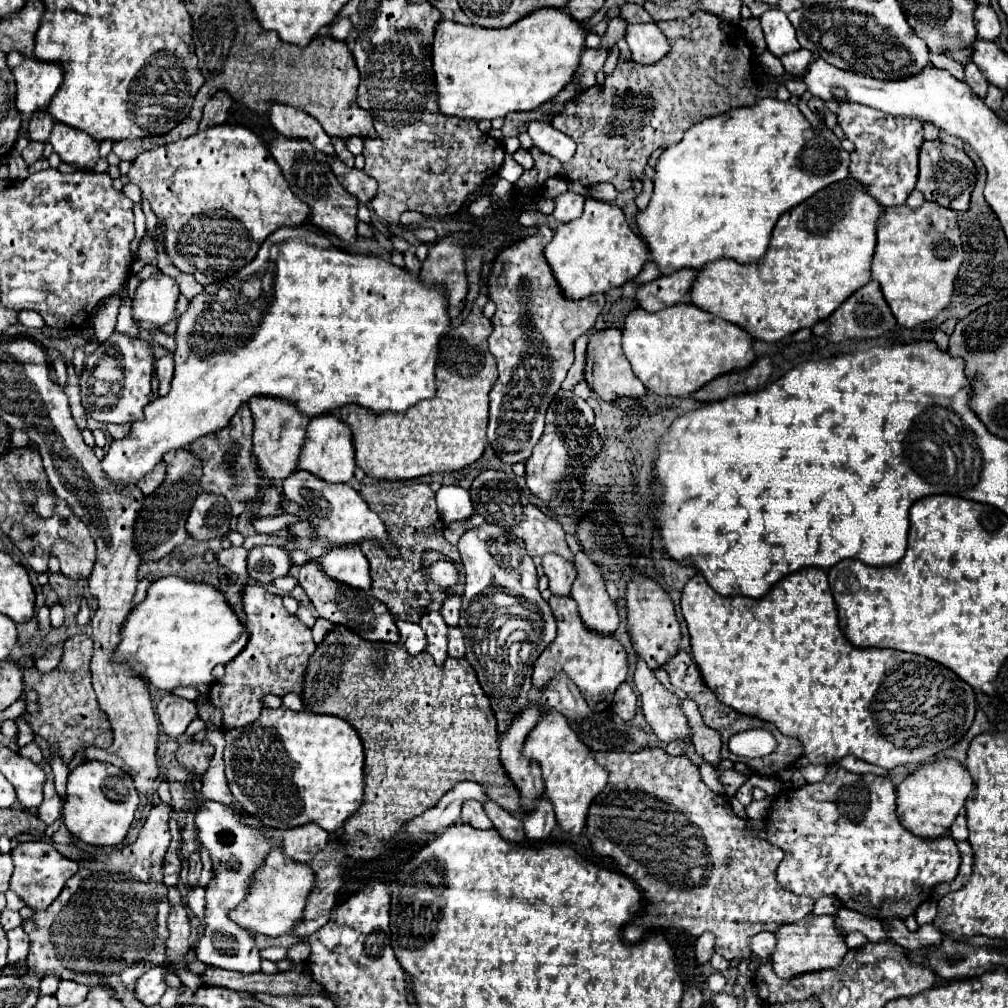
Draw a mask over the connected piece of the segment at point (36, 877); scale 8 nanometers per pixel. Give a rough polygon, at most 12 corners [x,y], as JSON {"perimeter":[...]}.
{"perimeter":[[22,842],[10,852],[10,890],[46,910],[78,862],[52,844]]}

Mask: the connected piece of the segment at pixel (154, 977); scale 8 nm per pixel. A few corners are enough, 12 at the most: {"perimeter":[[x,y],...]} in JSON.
{"perimeter":[[152,966],[136,982],[136,998],[158,1006],[168,966]]}

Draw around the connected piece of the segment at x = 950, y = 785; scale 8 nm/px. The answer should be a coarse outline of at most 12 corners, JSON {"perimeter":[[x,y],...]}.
{"perimeter":[[954,758],[920,764],[896,788],[898,820],[936,838],[972,790]]}

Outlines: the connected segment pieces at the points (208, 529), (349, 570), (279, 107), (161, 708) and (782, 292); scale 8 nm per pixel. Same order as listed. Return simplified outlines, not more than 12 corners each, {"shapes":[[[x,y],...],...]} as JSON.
{"shapes":[[[202,492],[188,516],[196,540],[222,538],[232,512],[224,496]],[[358,544],[336,546],[320,564],[328,576],[370,590],[368,560]],[[274,102],[268,118],[280,134],[308,138],[334,154],[328,134],[314,116]],[[166,694],[158,718],[170,738],[186,732],[198,718],[194,700]],[[852,176],[780,216],[692,304],[778,342],[872,280],[884,212]]]}

